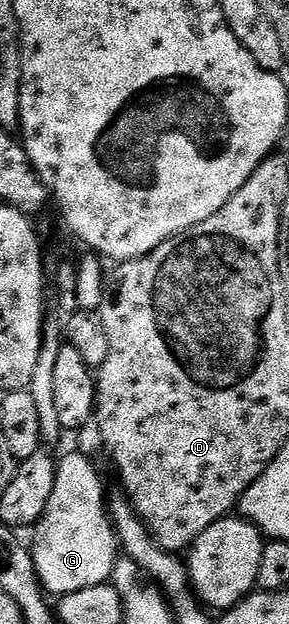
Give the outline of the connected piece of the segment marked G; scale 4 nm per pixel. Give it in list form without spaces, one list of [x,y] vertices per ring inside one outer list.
[[[71,450],[71,453],[58,459],[52,497],[49,498],[45,514],[31,532],[33,538],[31,544],[29,540],[29,551],[33,558],[34,569],[37,570],[40,587],[57,598],[76,593],[77,590],[108,583],[121,556],[118,537],[107,515],[107,493],[105,494],[103,490],[103,480],[91,463],[93,462],[90,457],[78,450]]]

